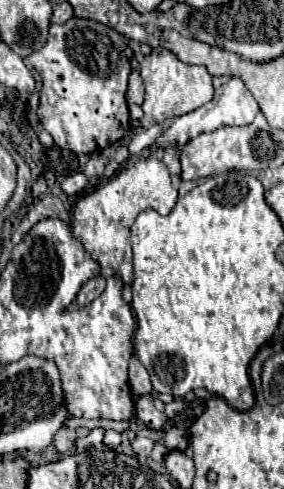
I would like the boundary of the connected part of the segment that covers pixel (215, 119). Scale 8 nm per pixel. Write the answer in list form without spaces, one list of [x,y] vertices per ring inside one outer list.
[[[232,77],[228,79],[224,85],[220,85],[216,91],[214,91],[214,97],[212,101],[208,101],[206,105],[198,107],[196,111],[192,113],[186,113],[182,117],[176,117],[164,131],[162,137],[158,137],[156,145],[158,149],[164,149],[166,145],[170,143],[186,143],[190,141],[192,137],[198,137],[200,133],[208,133],[208,131],[214,131],[218,127],[224,127],[224,125],[234,125],[234,127],[240,127],[240,125],[250,125],[258,113],[258,103],[256,99],[252,97],[252,93],[248,91],[248,87],[244,85],[244,81],[240,77]]]

